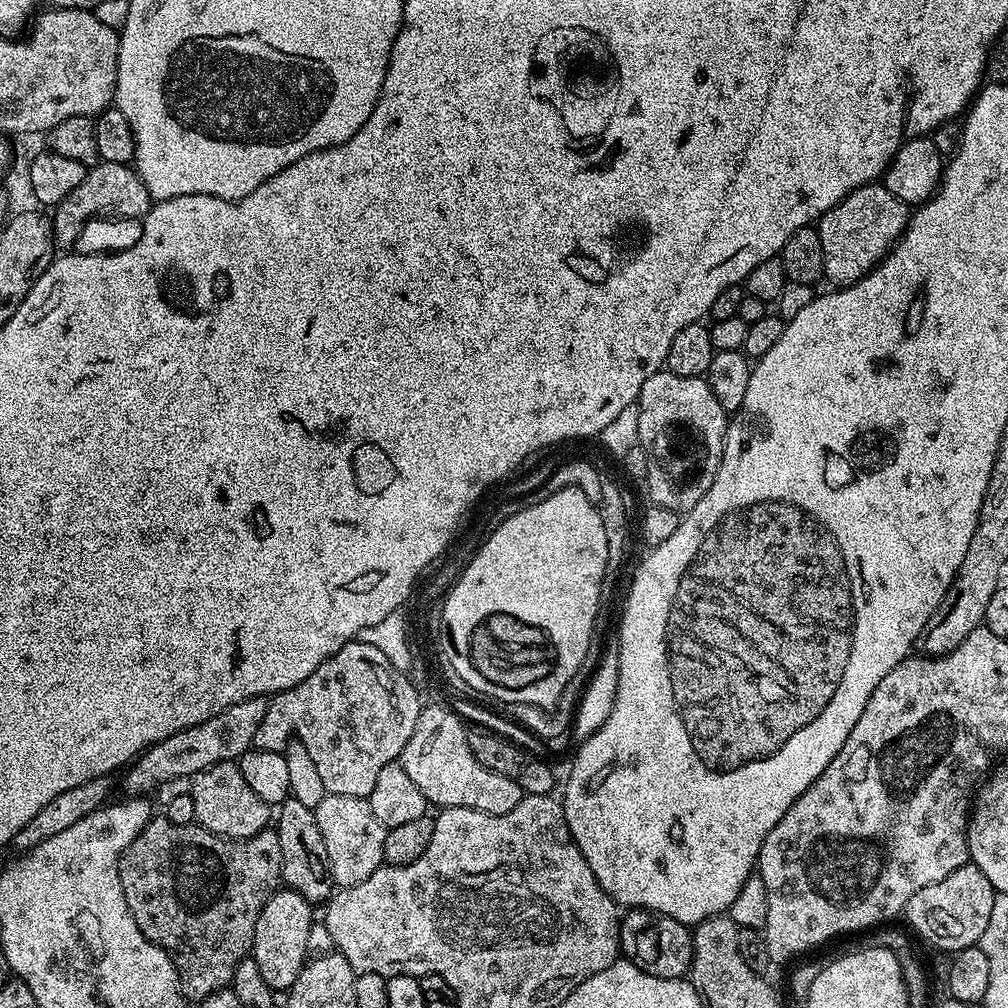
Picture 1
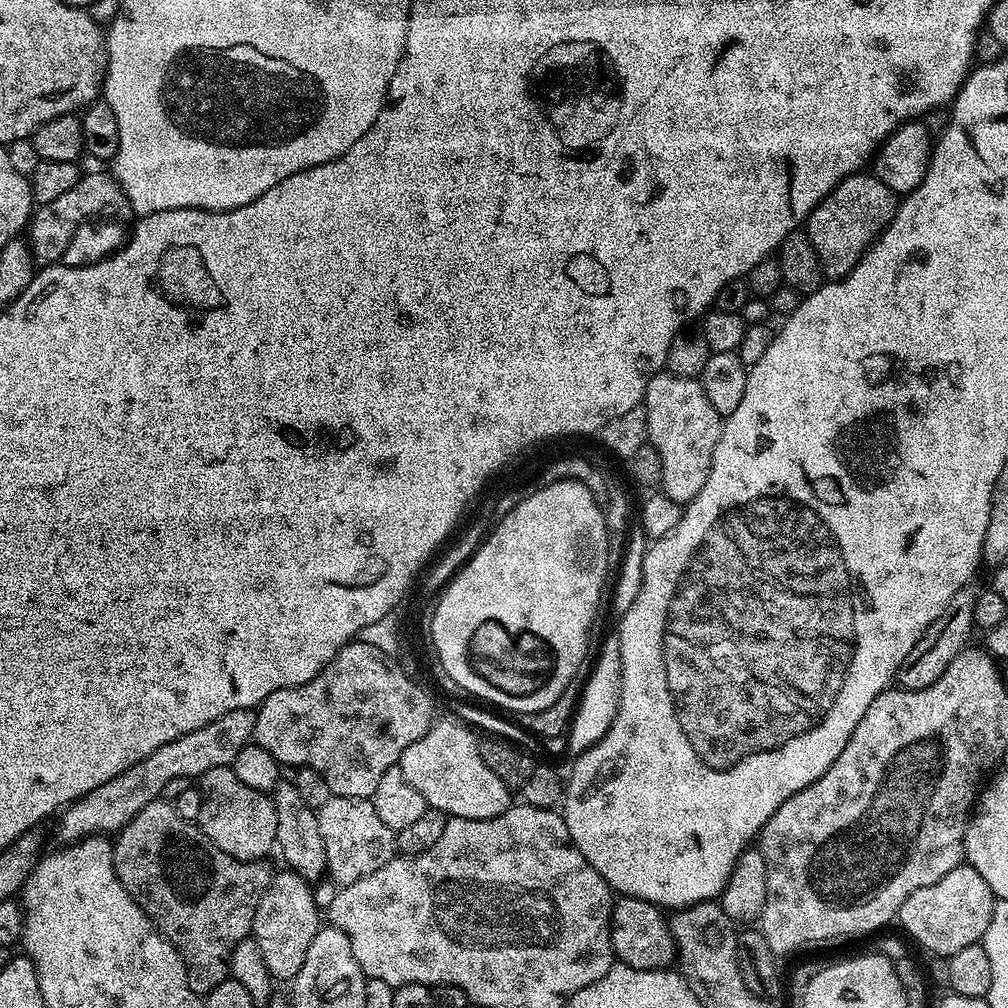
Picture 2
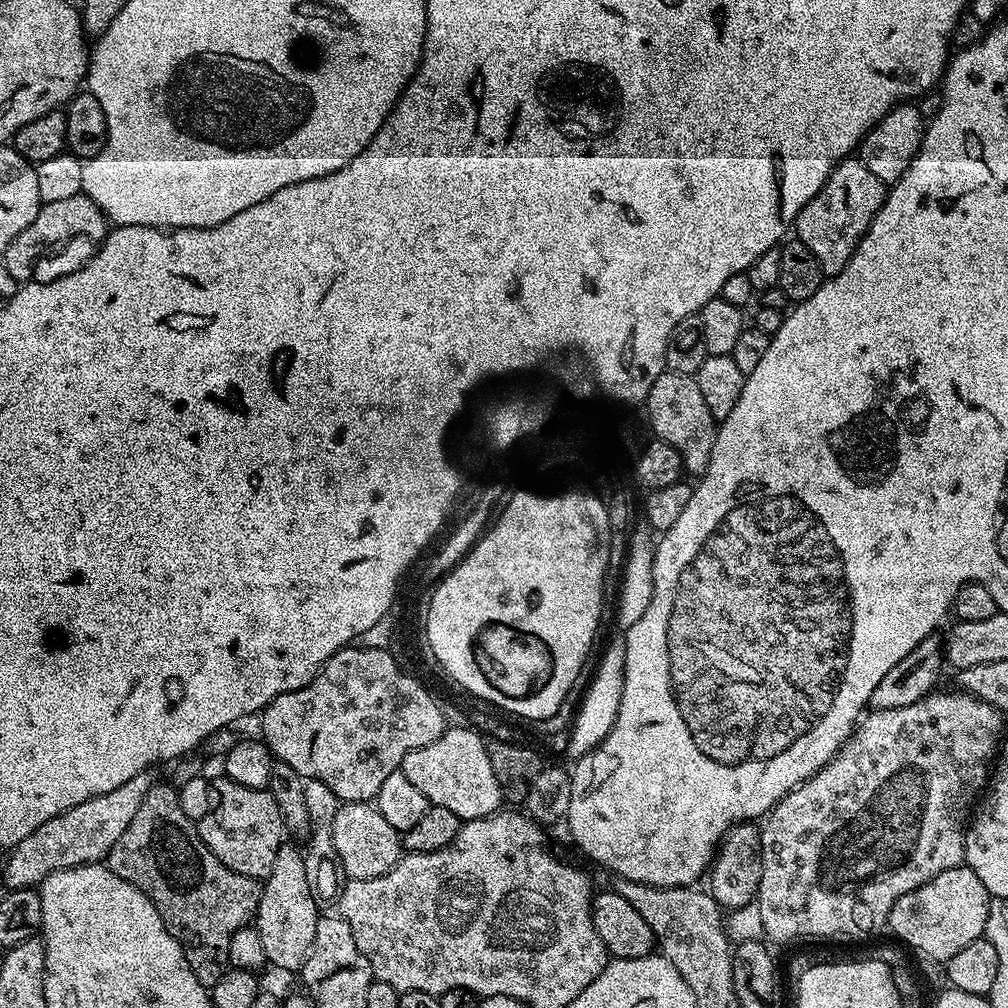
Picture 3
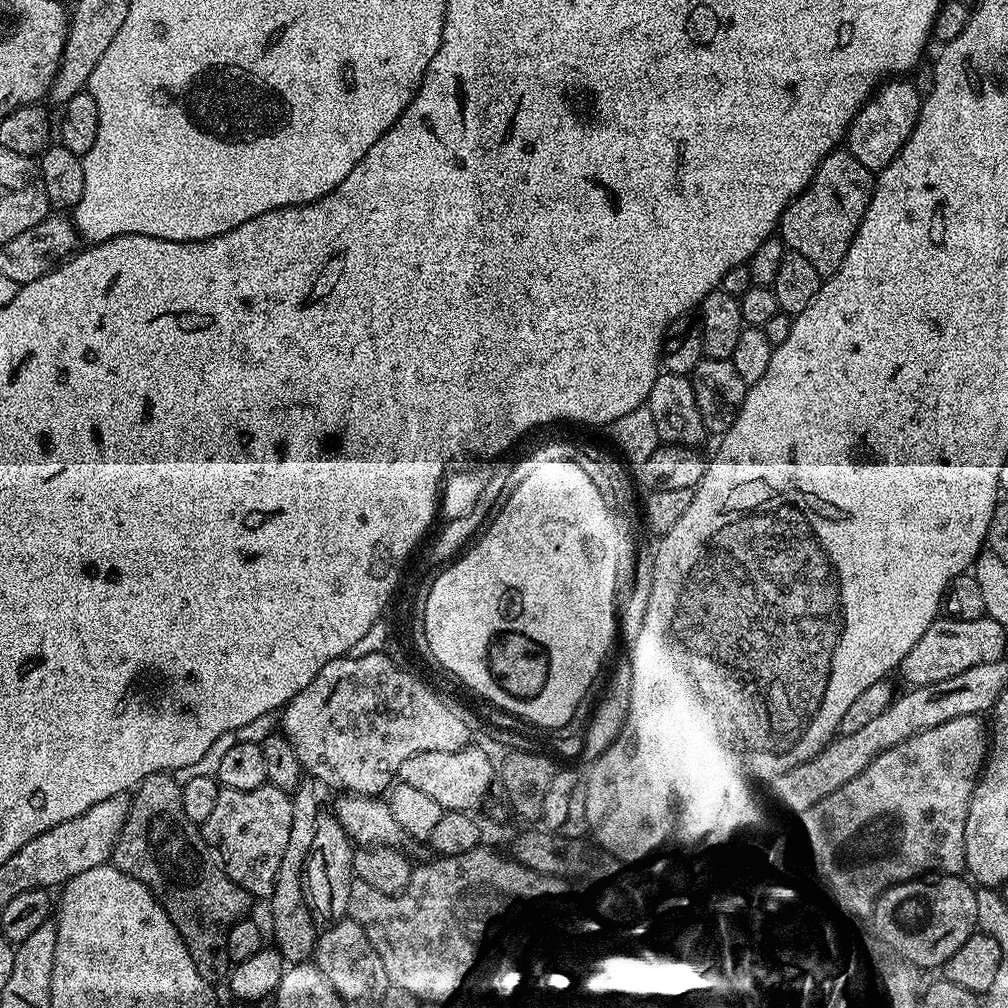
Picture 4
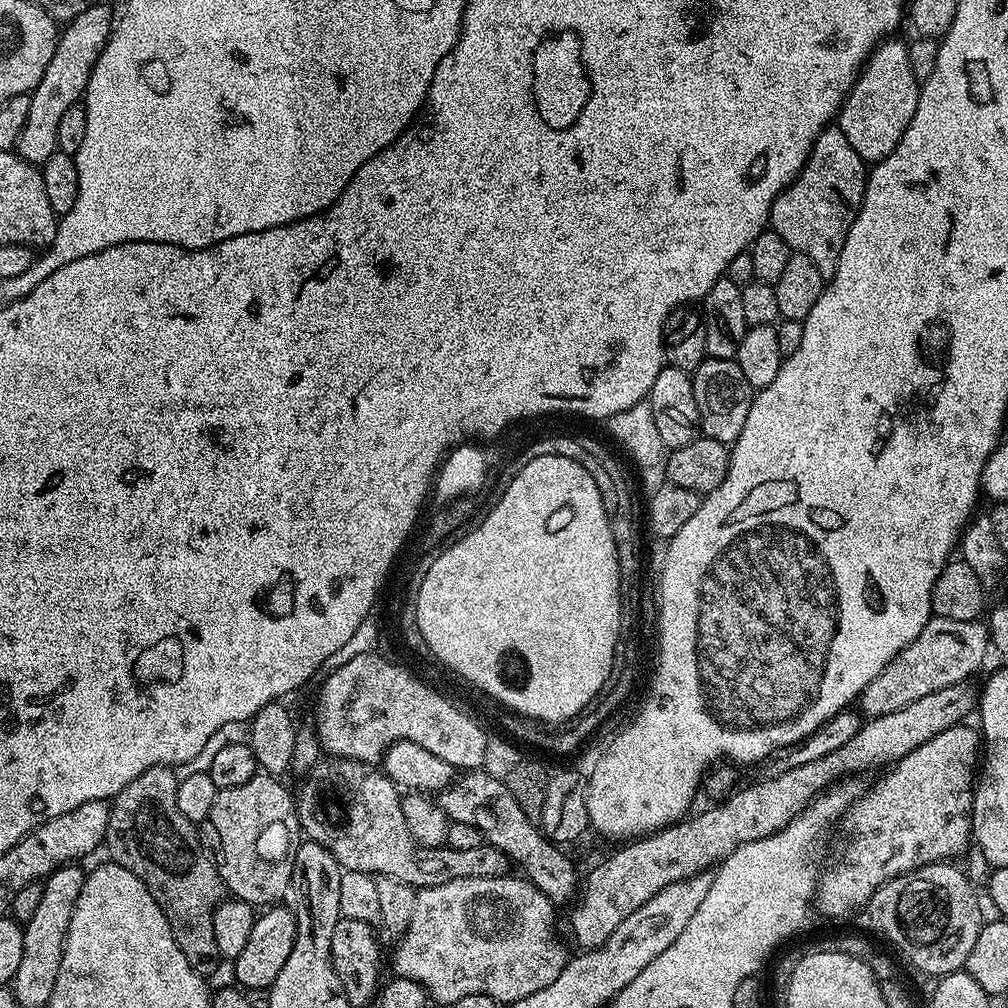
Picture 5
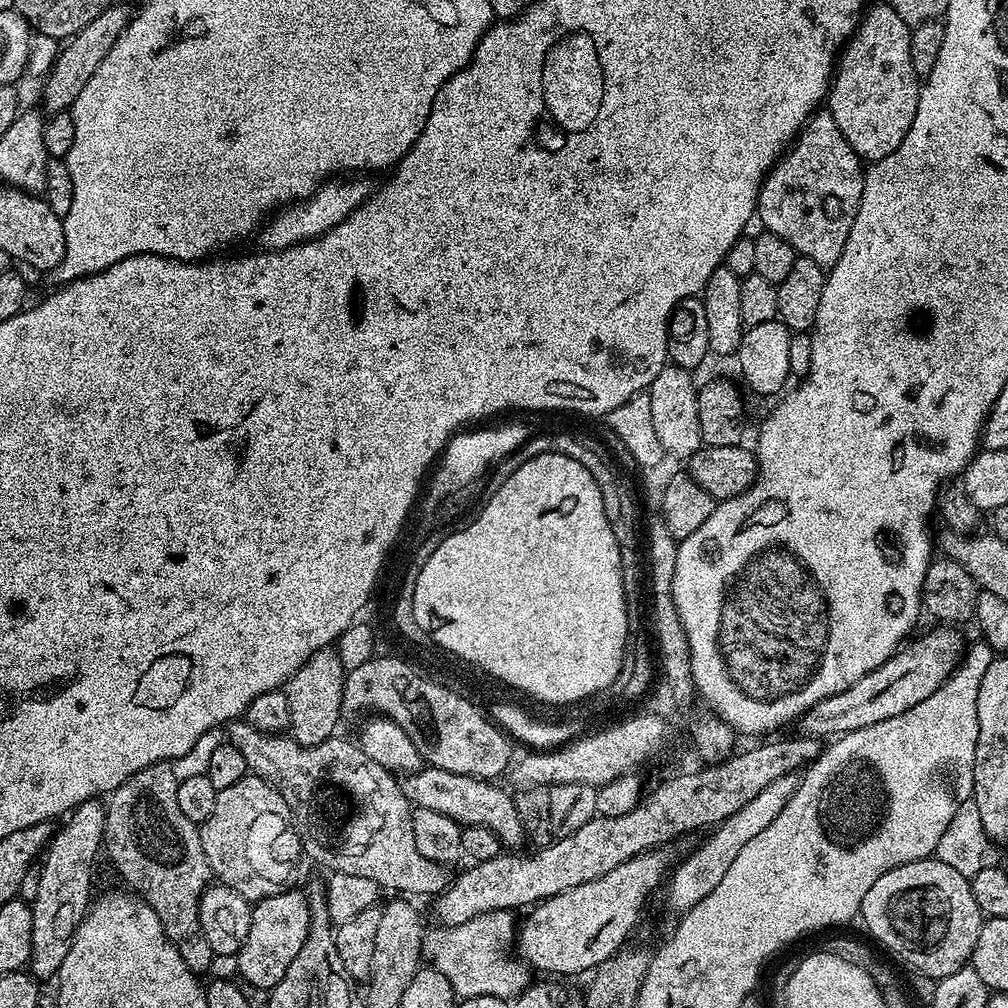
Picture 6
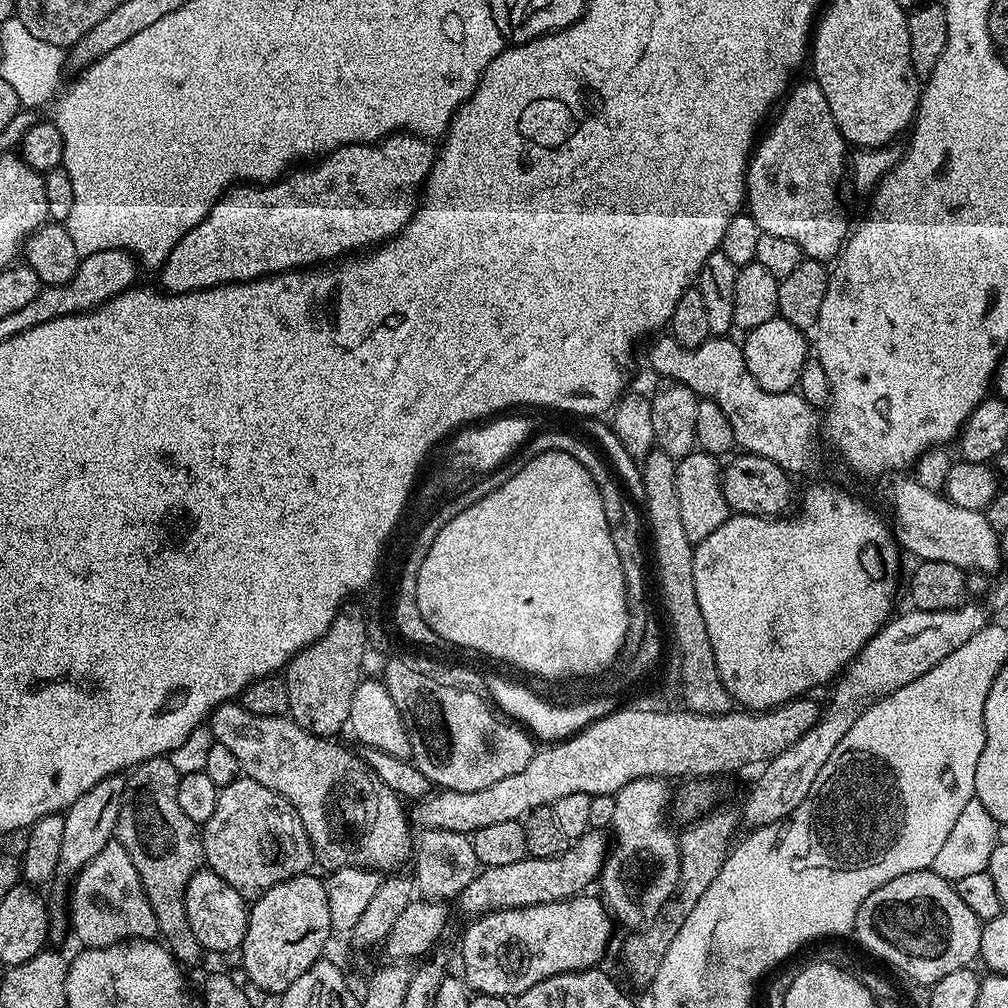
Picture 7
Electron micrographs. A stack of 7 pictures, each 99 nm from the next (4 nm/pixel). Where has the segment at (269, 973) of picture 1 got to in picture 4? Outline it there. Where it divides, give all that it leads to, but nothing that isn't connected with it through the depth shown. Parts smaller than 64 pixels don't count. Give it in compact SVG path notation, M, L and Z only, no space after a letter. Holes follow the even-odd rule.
M301 779L291 793L292 817L290 818L290 836L286 838L286 848L282 850L282 860L278 866L276 881L270 897L272 903L272 936L274 947L288 962L304 962L313 955L316 938L314 918L304 899L304 863L307 851L314 837L315 820L318 815L316 808L317 785L311 779Z

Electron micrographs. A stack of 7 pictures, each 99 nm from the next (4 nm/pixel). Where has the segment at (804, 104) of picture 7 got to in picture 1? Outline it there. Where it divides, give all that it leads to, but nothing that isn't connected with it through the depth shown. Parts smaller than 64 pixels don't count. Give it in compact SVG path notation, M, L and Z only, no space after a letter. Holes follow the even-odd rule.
M873 182L867 184L866 186L862 186L858 190L854 190L842 202L838 202L830 210L826 210L826 214L821 216L818 221L818 231L820 233L820 237L822 238L822 258L824 259L823 279L825 281L829 280L829 282L832 283L829 285L832 286L847 286L850 284L857 284L857 282L859 282L863 276L868 275L868 273L871 272L872 269L875 268L876 265L879 264L880 261L892 251L892 248L900 239L900 233L903 232L905 226L908 225L909 215L909 205L904 204L898 198L894 198L894 194L890 194L890 190L886 190L883 186L883 183L880 182Z

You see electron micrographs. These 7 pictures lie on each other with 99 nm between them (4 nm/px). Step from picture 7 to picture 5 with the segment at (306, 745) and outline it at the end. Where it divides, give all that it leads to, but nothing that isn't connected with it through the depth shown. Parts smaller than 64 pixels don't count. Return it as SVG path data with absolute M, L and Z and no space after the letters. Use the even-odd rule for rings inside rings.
M324 758L306 773L303 780L300 793L297 791L294 796L299 831L304 831L304 836L309 841L328 850L344 870L367 872L373 877L398 878L398 882L409 884L417 890L442 886L442 882L454 882L454 878L494 878L509 875L508 856L487 842L482 842L471 850L454 850L447 846L423 848L418 842L414 842L414 838L410 838L410 830L406 830L406 818L402 818L401 789L373 765L364 764L361 760Z

